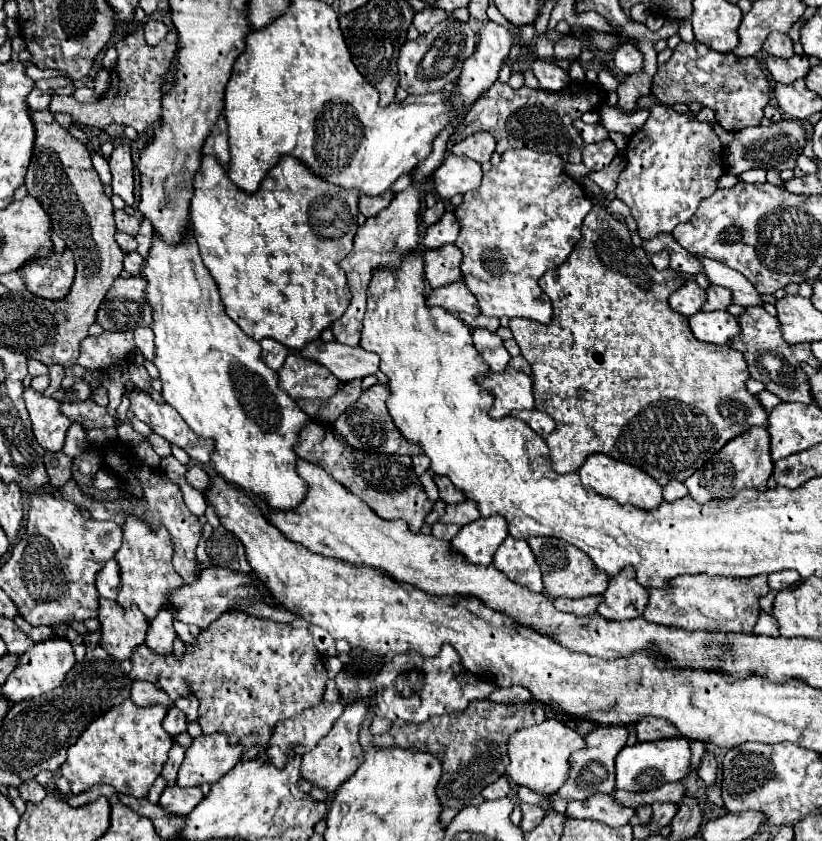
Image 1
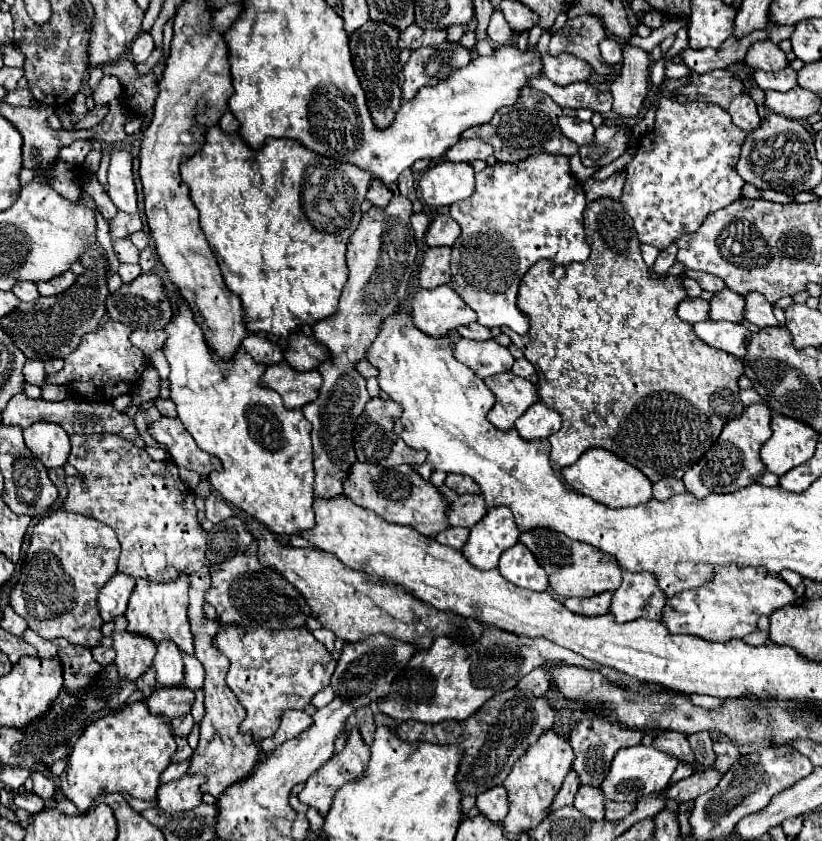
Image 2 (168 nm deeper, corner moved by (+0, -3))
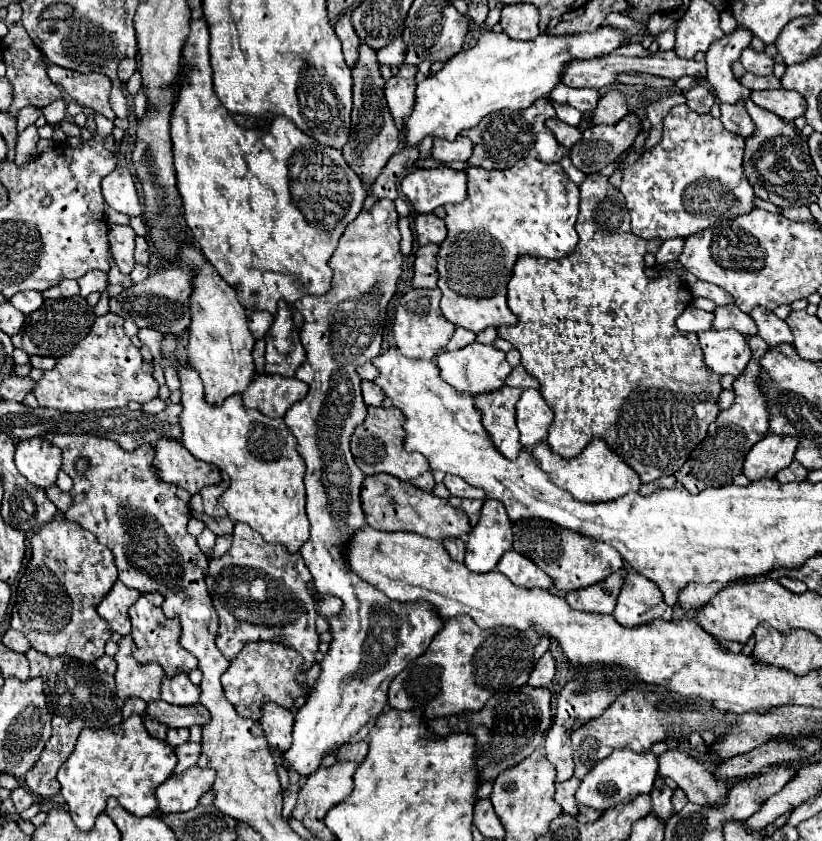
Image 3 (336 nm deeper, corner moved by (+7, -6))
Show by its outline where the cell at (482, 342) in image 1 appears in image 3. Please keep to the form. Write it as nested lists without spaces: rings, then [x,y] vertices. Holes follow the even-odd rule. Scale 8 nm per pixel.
[[[468,344],[454,352],[440,352],[436,356],[436,366],[440,368],[440,378],[448,382],[458,392],[466,392],[470,396],[478,396],[480,392],[494,392],[504,386],[504,378],[512,372],[512,366],[506,360],[506,354],[486,344]]]

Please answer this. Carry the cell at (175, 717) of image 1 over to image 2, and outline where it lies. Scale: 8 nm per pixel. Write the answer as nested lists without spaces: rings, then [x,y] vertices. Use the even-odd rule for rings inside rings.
[[[185,715],[185,717],[175,717],[171,721],[171,733],[173,735],[179,735],[179,737],[187,737],[189,731],[193,727],[193,717],[191,715]]]

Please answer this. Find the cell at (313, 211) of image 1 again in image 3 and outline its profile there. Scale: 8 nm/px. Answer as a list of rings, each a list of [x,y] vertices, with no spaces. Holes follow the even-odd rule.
[[[192,20],[190,34],[182,48],[180,90],[170,116],[174,166],[184,204],[184,220],[206,260],[236,290],[240,304],[246,310],[276,314],[278,300],[294,304],[306,294],[322,296],[330,290],[332,270],[328,258],[336,250],[344,228],[360,214],[368,192],[362,180],[346,164],[340,150],[312,140],[288,118],[278,116],[270,122],[268,130],[258,128],[258,132],[238,126],[212,90],[208,38],[206,20]]]

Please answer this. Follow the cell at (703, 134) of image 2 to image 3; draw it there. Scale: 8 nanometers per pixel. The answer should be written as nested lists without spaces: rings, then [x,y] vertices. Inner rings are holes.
[[[686,104],[676,106],[664,118],[664,136],[662,140],[646,150],[632,166],[624,170],[620,192],[626,198],[626,208],[632,216],[632,232],[640,238],[688,238],[704,228],[716,224],[718,220],[726,220],[732,216],[740,216],[754,210],[754,190],[746,180],[744,168],[744,138],[728,132],[718,118],[710,114],[696,114]]]

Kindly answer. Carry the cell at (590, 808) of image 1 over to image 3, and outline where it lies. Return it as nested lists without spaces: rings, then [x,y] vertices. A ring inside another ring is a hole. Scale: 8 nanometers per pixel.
[[[570,778],[570,780],[564,780],[564,782],[556,782],[556,794],[554,794],[554,800],[560,804],[562,808],[562,814],[572,814],[576,816],[576,790],[578,790],[578,784],[580,780],[578,778]]]

